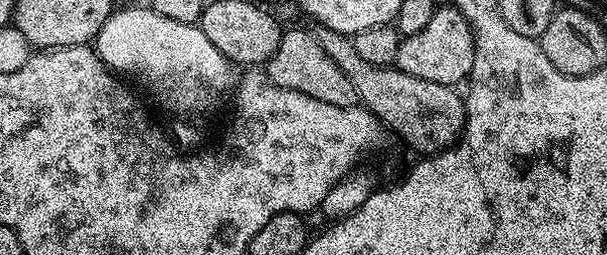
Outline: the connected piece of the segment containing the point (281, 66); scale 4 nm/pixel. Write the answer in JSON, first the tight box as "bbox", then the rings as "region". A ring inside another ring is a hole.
{"bbox":[264,30,358,107],"region":[[[283,30],[280,45],[276,45],[276,53],[264,65],[264,74],[272,82],[284,89],[292,89],[312,97],[316,101],[324,101],[337,107],[352,107],[358,103],[358,94],[352,81],[344,77],[344,69],[324,53],[317,34],[306,31]]]}

